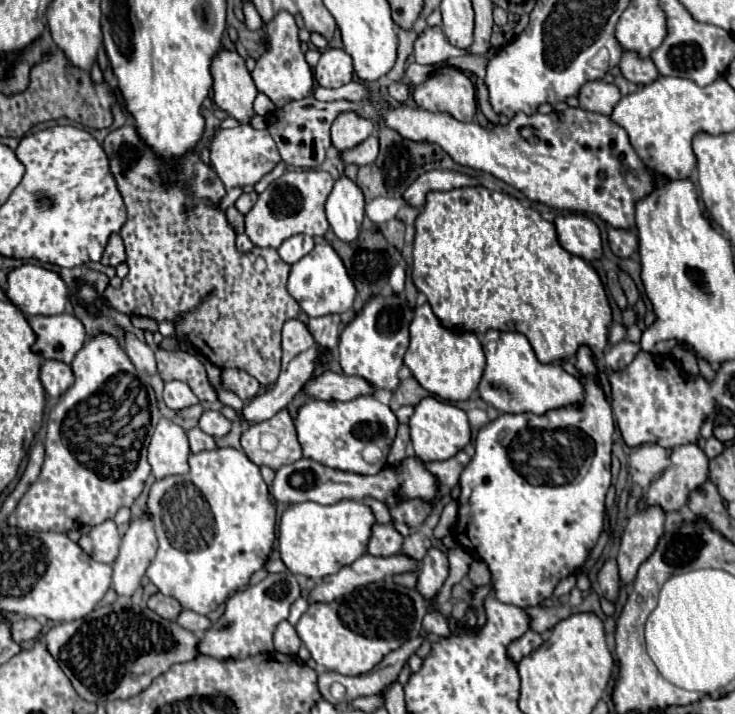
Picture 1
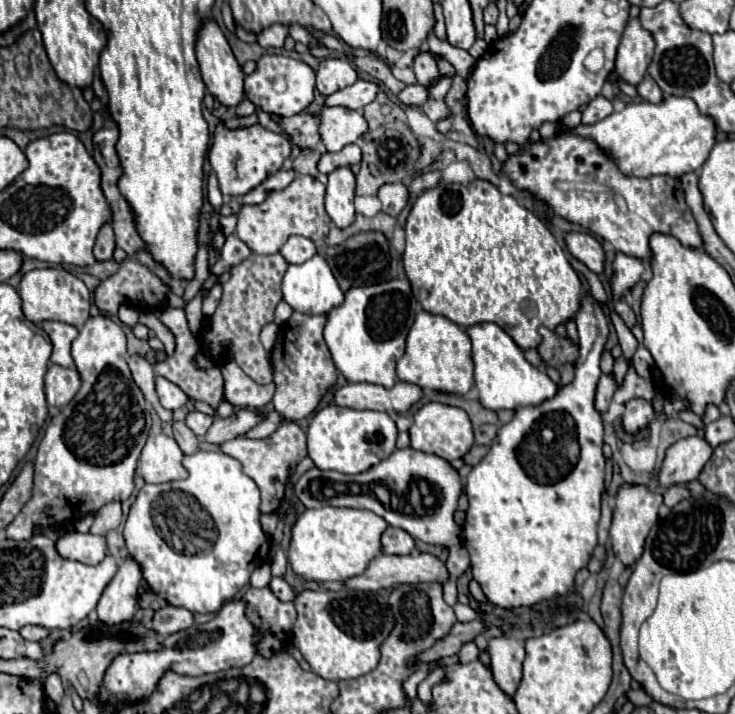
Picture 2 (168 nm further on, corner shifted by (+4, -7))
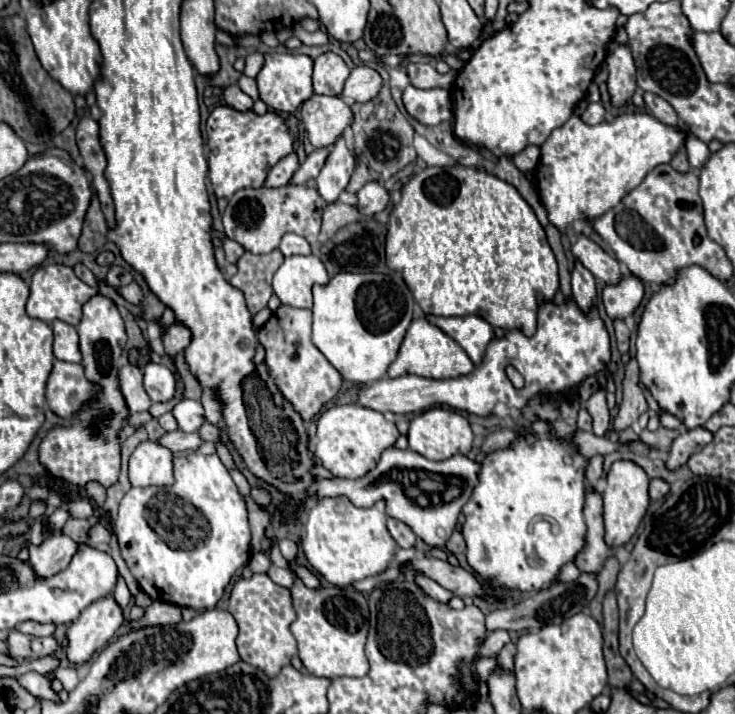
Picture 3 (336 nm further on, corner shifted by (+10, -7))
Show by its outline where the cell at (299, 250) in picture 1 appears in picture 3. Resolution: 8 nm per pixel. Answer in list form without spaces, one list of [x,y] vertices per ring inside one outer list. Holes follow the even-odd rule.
[[[285,234],[281,240],[279,250],[283,252],[283,256],[295,256],[295,254],[311,254],[309,242],[303,236],[297,234]]]

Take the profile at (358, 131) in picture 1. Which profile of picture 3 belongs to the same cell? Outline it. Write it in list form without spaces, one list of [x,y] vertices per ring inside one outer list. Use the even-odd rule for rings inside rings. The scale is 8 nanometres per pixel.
[[[313,94],[301,106],[301,120],[309,134],[309,142],[315,148],[323,148],[333,146],[345,128],[353,124],[353,110],[339,96]]]

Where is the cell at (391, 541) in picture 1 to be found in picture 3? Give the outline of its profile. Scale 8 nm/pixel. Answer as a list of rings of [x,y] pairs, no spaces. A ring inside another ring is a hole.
[[[393,518],[387,520],[387,530],[391,534],[391,538],[397,542],[399,548],[413,548],[417,536],[409,530],[409,526],[405,526],[403,522],[397,522]]]

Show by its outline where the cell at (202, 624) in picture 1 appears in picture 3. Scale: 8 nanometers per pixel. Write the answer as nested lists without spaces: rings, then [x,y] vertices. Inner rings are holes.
[[[155,600],[149,608],[145,608],[145,616],[139,620],[131,620],[127,630],[141,630],[147,626],[169,626],[169,624],[179,624],[181,618],[181,608],[167,604],[167,602],[159,602]]]

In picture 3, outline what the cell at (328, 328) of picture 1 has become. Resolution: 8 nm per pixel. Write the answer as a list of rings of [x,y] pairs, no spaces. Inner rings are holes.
[[[281,304],[267,320],[267,324],[259,330],[259,342],[267,350],[265,364],[269,376],[275,380],[283,398],[305,422],[313,420],[319,414],[319,410],[337,396],[343,384],[341,374],[311,342],[311,316],[311,310],[299,310]]]

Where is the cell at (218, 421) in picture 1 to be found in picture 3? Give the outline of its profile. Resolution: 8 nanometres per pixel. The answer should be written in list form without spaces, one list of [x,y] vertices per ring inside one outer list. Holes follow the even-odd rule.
[[[181,400],[175,408],[173,408],[173,416],[179,424],[179,428],[183,432],[197,432],[201,428],[201,424],[205,422],[203,416],[203,406],[197,400]]]

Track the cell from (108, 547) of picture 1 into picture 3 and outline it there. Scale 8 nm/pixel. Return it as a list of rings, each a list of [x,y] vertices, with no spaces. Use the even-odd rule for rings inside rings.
[[[55,534],[43,540],[41,546],[29,546],[29,560],[41,578],[53,576],[69,566],[71,558],[77,554],[79,544],[65,534]]]

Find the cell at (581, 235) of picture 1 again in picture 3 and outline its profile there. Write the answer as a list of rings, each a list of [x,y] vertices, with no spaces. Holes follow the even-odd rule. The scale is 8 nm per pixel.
[[[579,236],[577,242],[571,246],[571,252],[595,278],[607,284],[613,284],[619,280],[621,276],[619,262],[613,256],[609,256],[599,244],[595,244],[591,238]]]

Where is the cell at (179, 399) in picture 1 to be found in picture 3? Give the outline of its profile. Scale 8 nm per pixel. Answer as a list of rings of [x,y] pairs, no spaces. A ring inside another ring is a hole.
[[[149,362],[143,370],[145,390],[153,402],[167,402],[175,396],[175,376],[169,368]]]

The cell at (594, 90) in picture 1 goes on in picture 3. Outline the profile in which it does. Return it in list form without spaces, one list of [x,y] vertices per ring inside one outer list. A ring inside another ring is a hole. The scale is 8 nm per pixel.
[[[589,104],[587,110],[581,114],[581,120],[585,124],[597,124],[605,120],[605,108],[601,104]]]

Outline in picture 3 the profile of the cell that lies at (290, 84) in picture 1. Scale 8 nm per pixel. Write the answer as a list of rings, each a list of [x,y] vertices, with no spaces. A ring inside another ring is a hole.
[[[288,52],[265,54],[263,68],[259,70],[259,74],[255,78],[257,88],[259,88],[259,98],[267,104],[267,108],[273,108],[273,112],[293,114],[305,100],[309,100],[313,96],[311,70],[313,70],[313,60],[305,54]]]

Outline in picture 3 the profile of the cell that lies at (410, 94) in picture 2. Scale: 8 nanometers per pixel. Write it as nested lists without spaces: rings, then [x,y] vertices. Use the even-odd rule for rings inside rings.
[[[409,84],[403,90],[403,104],[405,110],[425,126],[437,126],[443,120],[453,120],[451,94],[443,88],[421,90]]]

